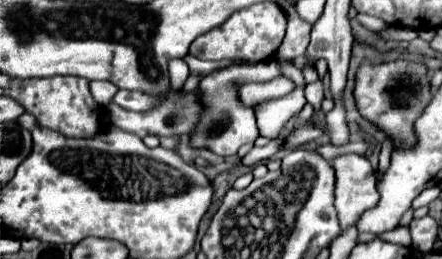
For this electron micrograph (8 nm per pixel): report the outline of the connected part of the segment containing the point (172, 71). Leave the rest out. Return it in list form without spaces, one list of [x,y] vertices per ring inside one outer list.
[[[171,59],[169,61],[169,77],[171,77],[173,87],[183,87],[187,75],[189,75],[189,67],[183,59]]]

